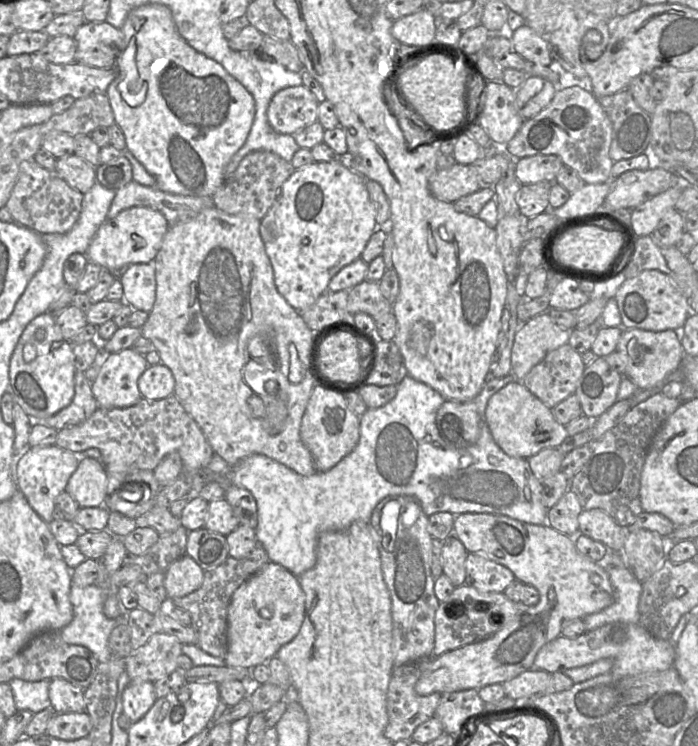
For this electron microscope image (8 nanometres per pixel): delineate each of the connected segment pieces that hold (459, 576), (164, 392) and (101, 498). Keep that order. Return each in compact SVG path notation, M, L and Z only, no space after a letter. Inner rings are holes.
M451 535L442 542L442 566L443 573L451 581L454 587L465 584L466 558L468 551L462 542Z
M161 362L148 365L138 379L138 389L143 398L160 400L174 395L175 380L168 367Z
M82 458L65 491L80 508L103 506L107 497L107 472L101 460Z

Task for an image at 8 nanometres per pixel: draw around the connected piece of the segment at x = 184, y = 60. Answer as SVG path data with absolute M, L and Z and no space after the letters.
M146 4L133 9L123 26L123 42L117 56L116 77L106 90L114 121L119 126L126 141L126 149L139 163L155 177L155 187L171 194L183 196L211 197L225 180L225 168L232 156L243 146L255 117L255 101L252 95L232 77L218 62L197 52L177 31L171 10L163 4Z

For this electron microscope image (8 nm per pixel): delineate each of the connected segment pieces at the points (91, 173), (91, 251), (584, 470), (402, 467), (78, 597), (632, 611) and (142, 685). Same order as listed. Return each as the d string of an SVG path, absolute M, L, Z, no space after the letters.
M75 154L58 158L55 171L82 194L87 193L96 183L96 167Z
M142 206L127 208L98 228L85 255L103 270L119 274L129 265L152 263L169 227L166 218L157 210Z
M658 392L633 406L616 426L591 443L591 457L573 476L569 486L584 510L600 509L622 527L633 524L643 512L640 477L647 452L658 430L680 405L678 398L668 398Z
M511 374L504 378L489 376L481 392L473 400L478 413L483 417L479 438L463 449L449 447L439 434L436 414L445 399L426 384L406 376L397 385L397 394L389 403L377 409L367 409L360 416L360 438L357 446L330 470L303 476L261 454L242 459L231 469L231 482L247 489L255 498L258 510L256 538L266 550L269 561L282 565L299 577L314 567L321 534L341 531L357 522L369 522L376 505L382 499L393 496L414 497L428 517L438 512L449 512L454 516L463 513L490 513L529 524L547 524L548 508L542 502L541 482L533 474L528 460L513 458L503 452L484 421L489 399L513 381L515 378Z
M71 582L69 598L73 607L73 619L60 631L60 636L65 643L86 647L99 663L106 663L111 658L108 639L112 630L119 624L128 624L127 612L117 619L110 619L104 615L103 605L111 591L113 590L95 584L79 587Z
M627 566L606 567L614 590L614 601L600 612L582 618L586 631L612 622L640 622L638 604L642 592L642 583Z
M130 682L122 694L123 713L135 723L144 717L156 700L153 682Z

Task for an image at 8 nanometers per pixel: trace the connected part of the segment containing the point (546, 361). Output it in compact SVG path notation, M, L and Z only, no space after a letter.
M567 343L548 353L522 383L548 408L553 409L575 394L585 368L582 355Z

